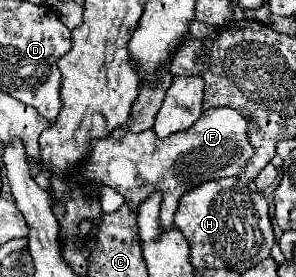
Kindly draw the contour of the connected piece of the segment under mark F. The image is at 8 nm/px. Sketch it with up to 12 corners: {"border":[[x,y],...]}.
{"border":[[212,108],[190,130],[92,142],[82,178],[134,214],[162,192],[170,230],[184,192],[238,176],[248,118]]}

